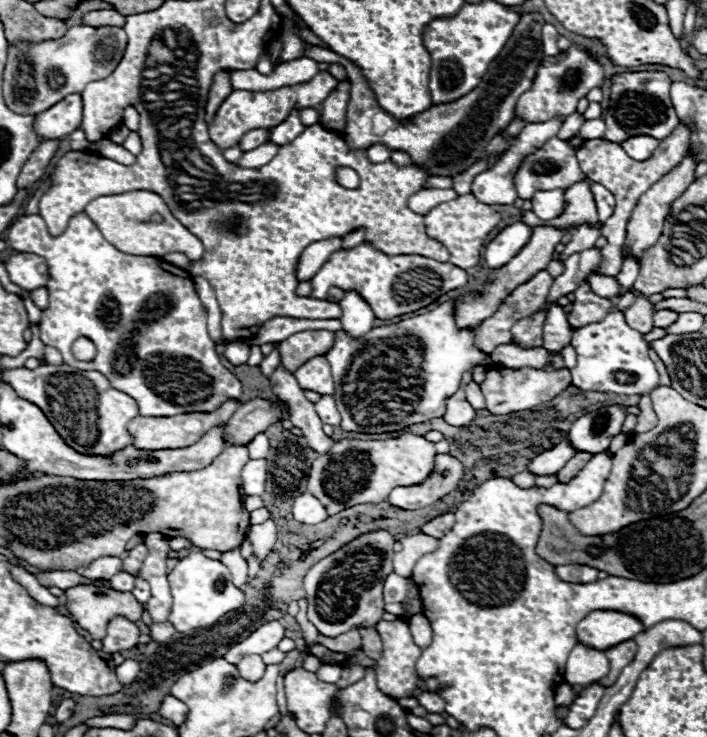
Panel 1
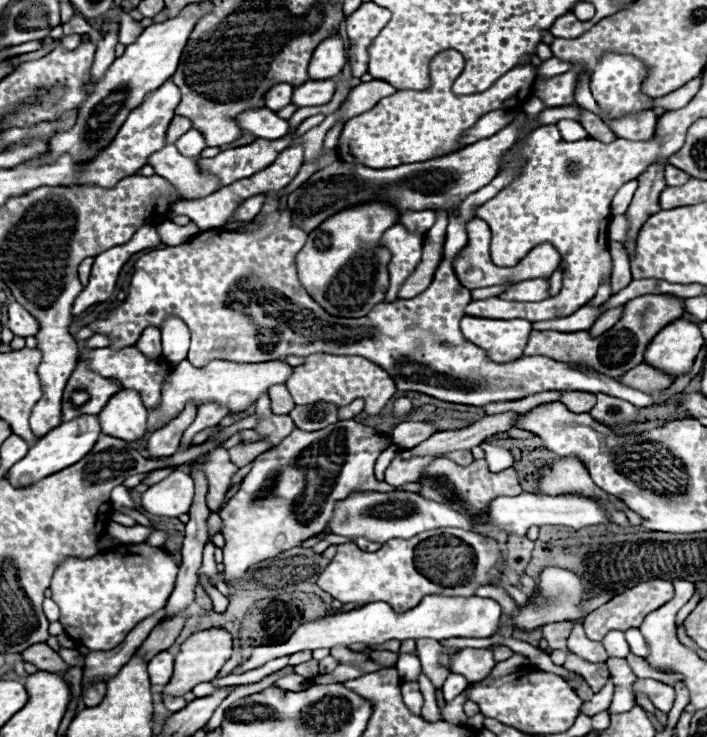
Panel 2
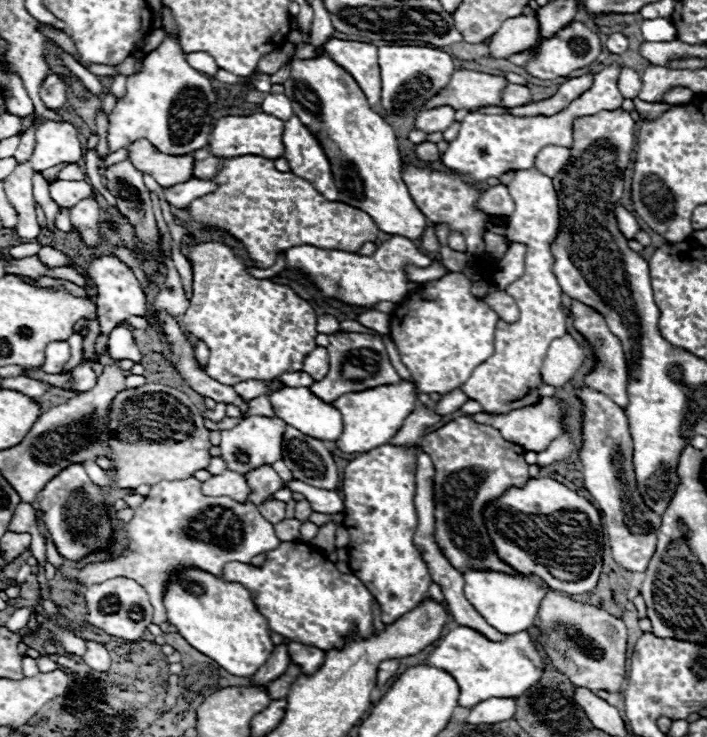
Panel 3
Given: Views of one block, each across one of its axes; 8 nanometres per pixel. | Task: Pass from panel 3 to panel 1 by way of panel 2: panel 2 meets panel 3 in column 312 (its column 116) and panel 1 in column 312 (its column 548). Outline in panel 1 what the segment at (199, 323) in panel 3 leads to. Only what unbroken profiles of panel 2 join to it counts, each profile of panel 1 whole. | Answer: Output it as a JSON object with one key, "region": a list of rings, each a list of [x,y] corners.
{"region":[[[324,356],[310,358],[294,372],[300,388],[314,390],[318,394],[332,394],[334,392],[334,378],[330,372],[330,364]]]}

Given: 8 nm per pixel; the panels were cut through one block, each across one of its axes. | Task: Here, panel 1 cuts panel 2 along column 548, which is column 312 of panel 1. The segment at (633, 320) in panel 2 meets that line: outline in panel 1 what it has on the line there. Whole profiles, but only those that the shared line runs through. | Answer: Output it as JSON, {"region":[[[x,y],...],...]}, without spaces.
{"region":[[[308,330],[298,332],[284,342],[280,342],[280,356],[286,370],[298,370],[310,356],[324,356],[334,344],[334,332],[328,330]]]}

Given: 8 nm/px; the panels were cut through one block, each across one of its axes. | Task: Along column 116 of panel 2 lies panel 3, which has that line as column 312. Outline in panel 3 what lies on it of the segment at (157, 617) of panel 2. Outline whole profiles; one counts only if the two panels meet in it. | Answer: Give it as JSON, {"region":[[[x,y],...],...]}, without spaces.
{"region":[[[288,642],[288,650],[290,650],[292,662],[296,662],[304,674],[316,672],[316,668],[322,666],[326,656],[320,648],[312,648],[308,644],[298,644],[298,642]]]}

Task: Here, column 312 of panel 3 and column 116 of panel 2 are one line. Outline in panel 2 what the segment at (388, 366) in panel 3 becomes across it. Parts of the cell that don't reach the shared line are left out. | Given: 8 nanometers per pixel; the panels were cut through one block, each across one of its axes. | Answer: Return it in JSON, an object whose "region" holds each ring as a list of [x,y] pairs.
{"region":[[[80,344],[78,348],[80,348],[80,356],[76,368],[63,392],[62,420],[64,422],[74,420],[80,414],[98,414],[106,406],[110,396],[124,390],[120,384],[114,384],[108,378],[94,374],[86,366],[86,356],[90,354],[92,348],[84,344]]]}

